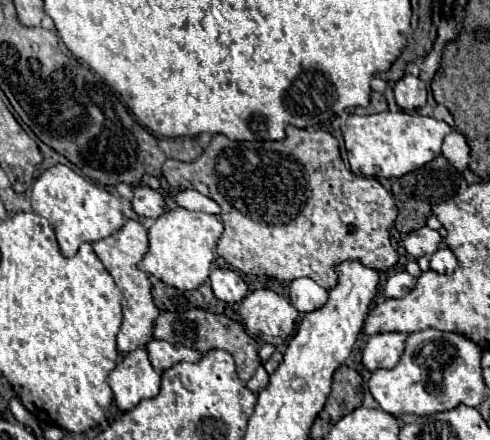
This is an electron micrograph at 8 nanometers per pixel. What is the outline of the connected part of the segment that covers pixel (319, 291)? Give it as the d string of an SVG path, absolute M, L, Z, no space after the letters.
M301 277L301 279L291 281L289 297L291 297L293 307L299 313L309 313L309 311L319 309L327 301L327 291L321 285L317 285L313 279Z

